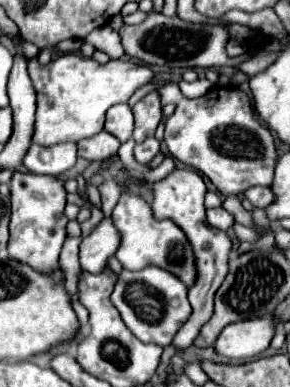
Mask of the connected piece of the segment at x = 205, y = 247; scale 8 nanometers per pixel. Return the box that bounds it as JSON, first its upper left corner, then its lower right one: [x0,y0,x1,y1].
[151,169,233,351]

